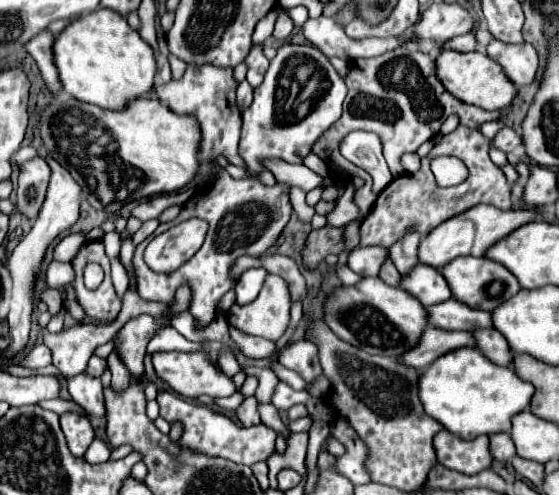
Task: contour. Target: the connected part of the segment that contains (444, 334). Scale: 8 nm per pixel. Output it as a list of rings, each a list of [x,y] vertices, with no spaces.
[[[424,328],[418,344],[412,350],[404,352],[398,358],[398,362],[408,368],[422,370],[422,368],[428,368],[444,352],[460,348],[460,346],[474,346],[470,332],[450,332],[450,330],[440,330],[440,328]]]

